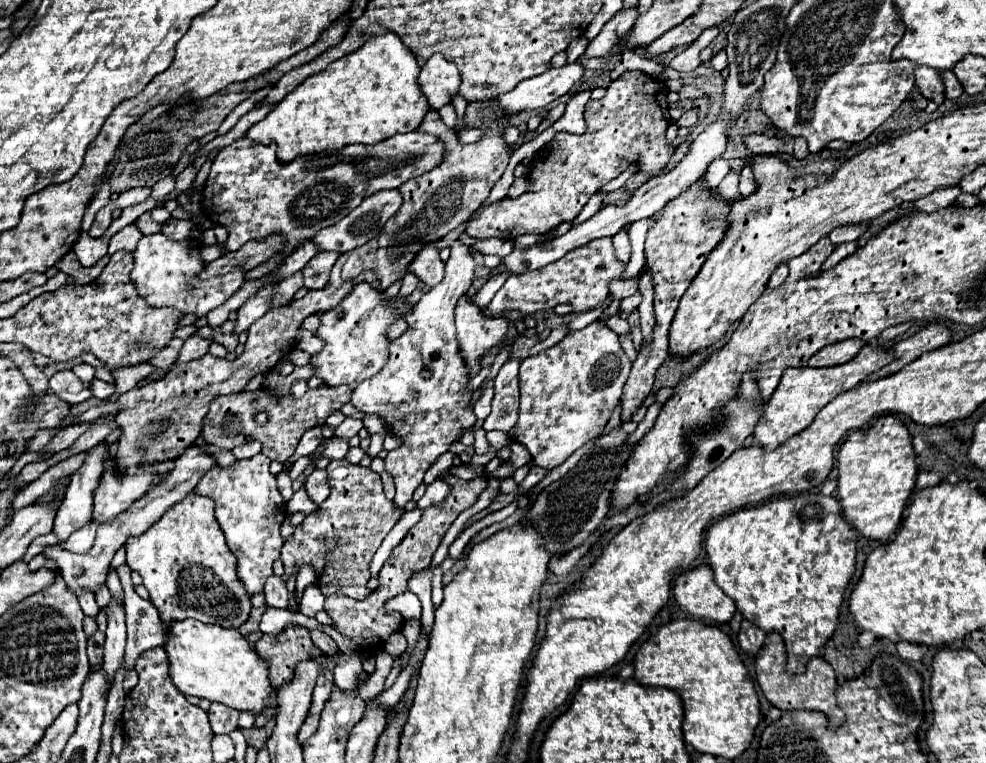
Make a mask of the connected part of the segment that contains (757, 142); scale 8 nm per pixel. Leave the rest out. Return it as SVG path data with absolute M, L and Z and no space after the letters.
M750 135L750 137L746 137L746 147L754 155L778 153L784 147L784 139L780 139L780 137L768 137L768 135Z

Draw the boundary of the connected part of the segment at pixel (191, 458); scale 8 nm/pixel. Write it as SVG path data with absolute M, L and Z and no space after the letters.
M190 445L180 457L176 457L174 461L174 469L170 469L166 475L158 475L158 481L150 485L150 489L146 491L144 497L136 499L126 511L122 511L114 521L110 523L104 523L100 525L100 535L96 535L96 541L92 545L92 549L84 555L76 555L76 553L70 553L66 549L62 549L60 545L48 545L44 547L42 555L46 559L54 559L58 569L64 573L64 579L68 583L68 587L78 595L80 589L90 589L90 591L96 591L104 581L106 581L106 573L108 573L108 567L110 567L110 561L114 557L114 553L126 543L126 539L130 535L140 535L144 533L152 523L156 523L162 513L166 509L170 509L172 503L180 501L180 497L186 497L190 491L194 491L194 487L198 485L200 477L210 471L212 467L216 467L216 459L212 453L206 451L206 447L200 447L200 445Z

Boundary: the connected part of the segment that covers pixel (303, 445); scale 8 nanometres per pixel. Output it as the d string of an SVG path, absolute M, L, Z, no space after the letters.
M318 425L316 429L308 429L304 435L302 435L302 439L300 439L300 445L298 445L298 449L296 449L296 453L292 455L292 459L284 465L284 467L288 467L290 463L294 463L300 455L304 455L304 453L310 453L322 439L326 437L326 433L324 433L324 427L322 425Z

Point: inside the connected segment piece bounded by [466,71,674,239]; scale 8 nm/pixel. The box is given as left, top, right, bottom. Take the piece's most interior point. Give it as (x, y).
(628, 124)

